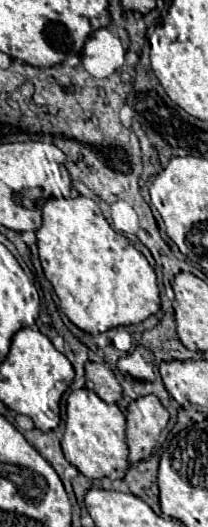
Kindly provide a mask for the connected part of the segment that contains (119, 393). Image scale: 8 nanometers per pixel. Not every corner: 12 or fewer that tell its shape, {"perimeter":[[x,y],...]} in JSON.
{"perimeter":[[87,361],[87,389],[117,403],[123,389],[107,365]]}

